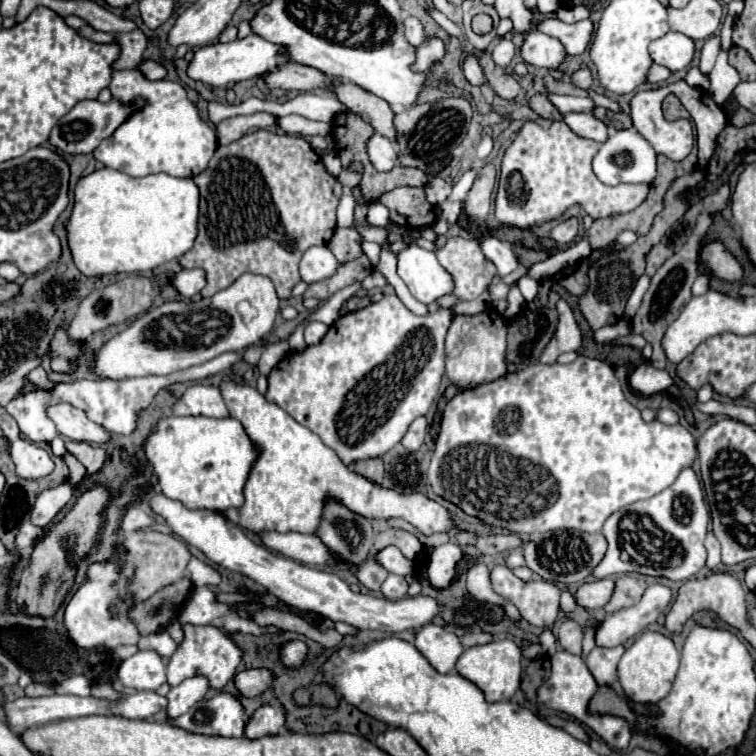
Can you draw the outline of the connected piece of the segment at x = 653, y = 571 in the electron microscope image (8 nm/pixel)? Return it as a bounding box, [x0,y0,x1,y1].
[593,469,711,581]

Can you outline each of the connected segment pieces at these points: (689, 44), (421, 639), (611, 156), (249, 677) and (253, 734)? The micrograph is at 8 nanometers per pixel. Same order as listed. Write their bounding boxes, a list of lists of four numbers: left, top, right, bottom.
[[649,31,695,71],[415,623,463,673],[593,129,657,185],[235,671,273,697],[245,705,285,739]]

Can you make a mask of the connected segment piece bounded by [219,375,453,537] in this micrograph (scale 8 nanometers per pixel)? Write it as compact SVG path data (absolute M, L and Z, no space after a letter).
M227 375L223 377L219 389L229 415L241 421L245 433L257 449L257 459L243 489L245 503L239 507L239 511L225 511L225 515L239 527L253 533L313 533L313 529L317 529L317 521L321 521L321 505L325 503L325 497L333 493L333 497L337 497L345 507L367 519L403 517L425 537L453 529L449 511L437 501L425 497L423 493L393 493L393 489L383 489L379 485L373 485L369 479L353 473L341 463L333 449L323 445L323 441L311 429L297 423L279 405L269 403L265 395L261 395L255 387L241 385L231 375Z

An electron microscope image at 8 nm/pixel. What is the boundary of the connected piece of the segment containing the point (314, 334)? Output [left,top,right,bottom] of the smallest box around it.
[305,321,329,345]

